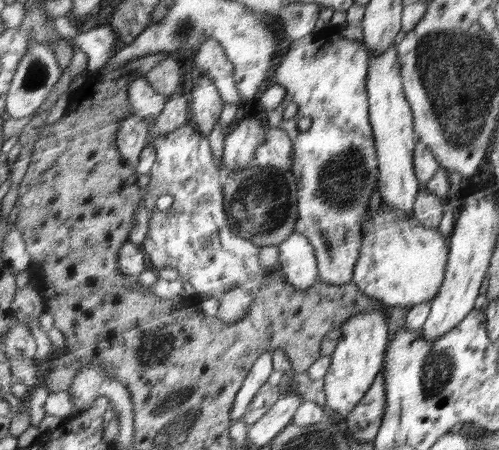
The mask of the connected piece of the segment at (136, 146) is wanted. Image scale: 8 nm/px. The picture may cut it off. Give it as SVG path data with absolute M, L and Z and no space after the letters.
M133 115L133 118L127 118L121 122L116 134L117 149L125 163L129 167L137 167L142 150L147 146L145 144L150 130L149 120L141 119Z

